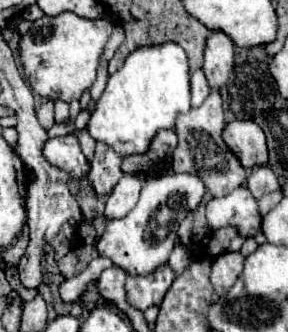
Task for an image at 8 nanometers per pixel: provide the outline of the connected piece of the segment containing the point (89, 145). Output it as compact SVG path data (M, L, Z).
M83 132L83 134L79 136L79 144L81 144L81 150L83 154L85 154L87 162L90 162L91 158L93 158L93 150L95 150L95 140L93 140L87 132Z

